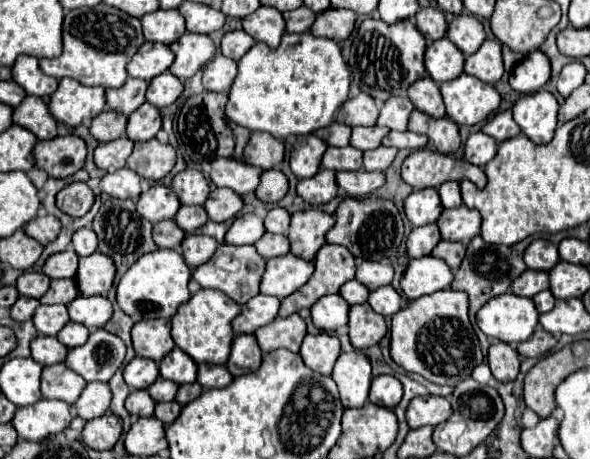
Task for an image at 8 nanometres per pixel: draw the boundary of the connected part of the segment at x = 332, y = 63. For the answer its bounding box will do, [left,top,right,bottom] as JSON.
[226,32,350,140]

